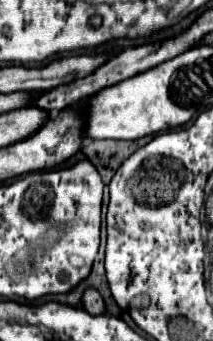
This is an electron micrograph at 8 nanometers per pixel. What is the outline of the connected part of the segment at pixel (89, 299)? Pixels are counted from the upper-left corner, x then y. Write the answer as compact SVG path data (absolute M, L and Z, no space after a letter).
M87 288L87 290L83 292L83 308L85 308L89 314L101 314L101 312L105 312L103 298L101 298L101 294L99 294L95 288Z

